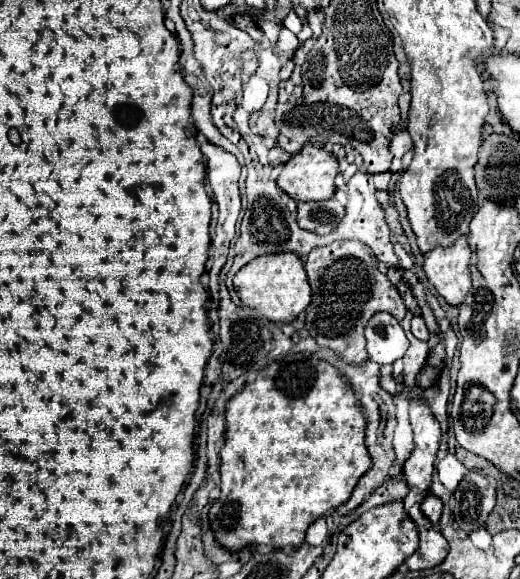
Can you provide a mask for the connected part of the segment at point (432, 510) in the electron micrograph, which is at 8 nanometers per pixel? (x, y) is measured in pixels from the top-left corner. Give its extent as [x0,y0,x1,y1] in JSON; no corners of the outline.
[421,494,441,524]

